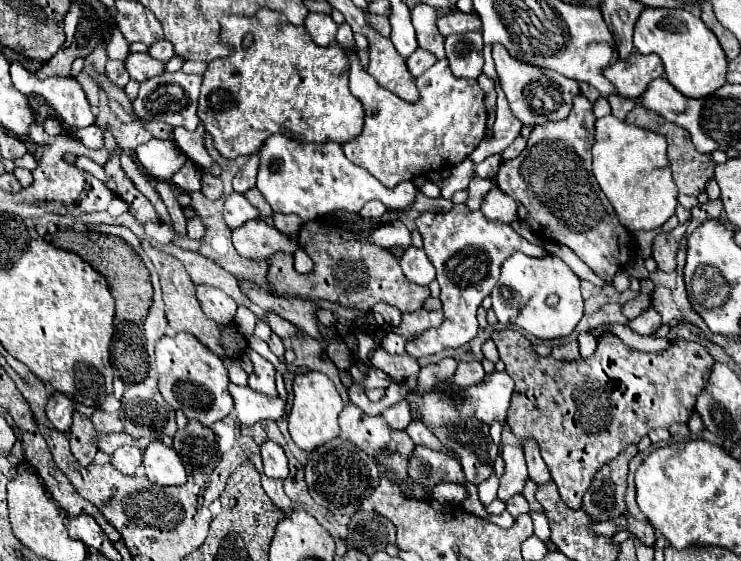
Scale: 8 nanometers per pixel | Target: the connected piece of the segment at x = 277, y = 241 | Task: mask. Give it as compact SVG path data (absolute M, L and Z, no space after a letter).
M258 220L232 230L232 242L236 252L250 260L268 260L276 252L294 254L298 250L298 242L294 238Z

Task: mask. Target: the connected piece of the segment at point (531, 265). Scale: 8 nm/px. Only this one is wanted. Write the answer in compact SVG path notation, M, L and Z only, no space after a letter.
M514 252L502 264L500 280L496 282L490 298L498 322L520 326L540 340L568 336L582 318L580 278L568 268L564 260L554 254L532 258L522 252Z

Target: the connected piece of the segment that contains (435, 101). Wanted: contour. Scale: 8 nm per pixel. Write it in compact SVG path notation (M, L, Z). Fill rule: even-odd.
M348 52L348 56L350 90L366 110L366 124L356 140L342 144L342 150L350 162L366 168L386 188L456 166L470 156L470 152L486 136L486 94L476 80L452 76L448 60L438 60L417 78L420 102L408 104L396 94L380 88L376 80L360 68L356 52Z

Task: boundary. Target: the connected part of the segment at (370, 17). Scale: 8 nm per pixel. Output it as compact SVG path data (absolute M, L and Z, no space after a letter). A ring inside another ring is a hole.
M364 12L366 16L366 22L380 34L380 36L386 36L388 38L388 32L390 32L390 24L388 24L388 18L386 16L378 16L378 14L370 14L370 12Z

